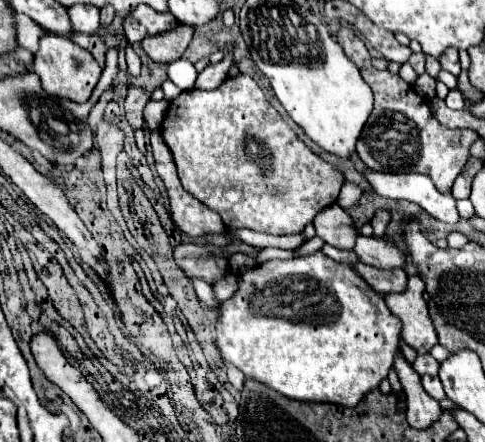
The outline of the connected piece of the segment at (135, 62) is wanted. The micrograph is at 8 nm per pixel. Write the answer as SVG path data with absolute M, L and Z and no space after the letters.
M126 40L126 47L125 47L125 53L126 53L126 62L127 62L127 72L132 76L138 76L141 71L141 60L131 47L131 45Z

